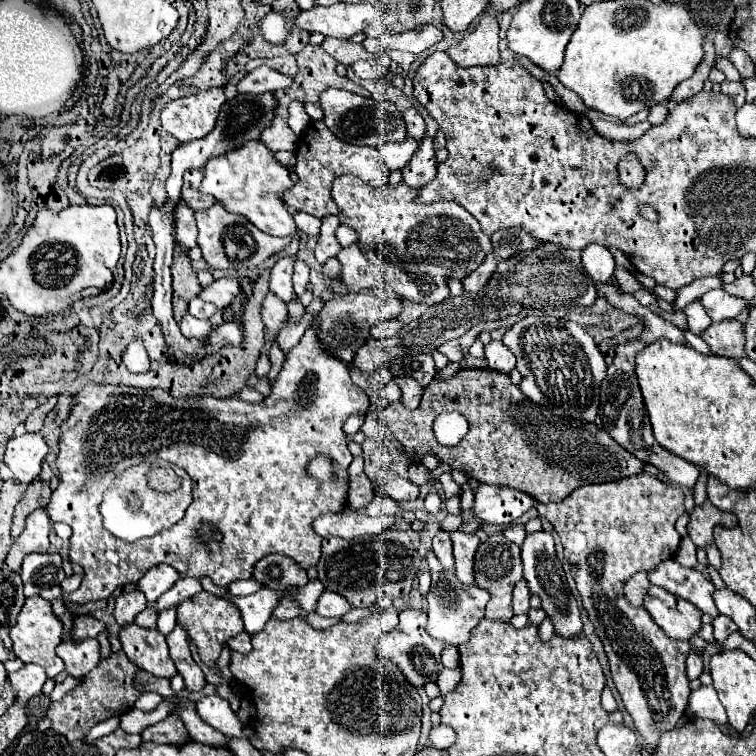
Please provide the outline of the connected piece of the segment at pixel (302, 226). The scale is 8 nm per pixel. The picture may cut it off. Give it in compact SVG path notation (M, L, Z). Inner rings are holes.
M295 212L295 224L307 236L317 236L319 228L321 228L321 220L317 220L311 214L303 214L303 212Z

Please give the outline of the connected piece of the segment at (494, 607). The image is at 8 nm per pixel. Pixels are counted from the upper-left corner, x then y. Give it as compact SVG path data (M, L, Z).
M501 532L489 536L487 542L479 544L477 554L475 554L475 582L479 584L479 588L485 588L491 594L491 600L485 612L487 620L503 620L503 622L511 620L513 616L511 590L521 578L523 578L523 566L521 566L521 550L517 544L505 540Z

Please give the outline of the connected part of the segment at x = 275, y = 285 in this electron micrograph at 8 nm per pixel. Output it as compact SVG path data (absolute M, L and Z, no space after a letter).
M281 258L273 268L271 268L271 280L269 280L269 290L281 298L285 304L289 304L291 300L295 300L295 292L293 292L293 258Z

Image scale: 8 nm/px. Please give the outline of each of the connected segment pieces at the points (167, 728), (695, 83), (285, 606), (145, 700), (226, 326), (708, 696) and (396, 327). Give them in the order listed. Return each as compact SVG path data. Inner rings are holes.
M169 714L165 720L145 728L141 732L141 738L145 742L161 742L161 744L185 744L187 740L191 740L183 720L179 714Z
M705 38L705 58L703 64L699 64L699 68L695 70L695 74L691 78L687 78L683 84L679 84L679 88L675 88L675 92L671 94L671 100L687 100L691 96L695 96L697 92L703 90L703 82L707 80L711 68L715 62L715 46L713 40Z
M281 600L279 606L273 610L273 616L279 618L279 620L285 620L285 618L295 618L301 614L301 608L293 602L293 600Z
M145 692L145 694L141 694L139 698L137 698L137 702L135 702L135 706L137 708L141 708L141 710L155 710L157 708L157 704L161 702L163 698L159 696L159 694L155 694L155 692Z
M223 322L221 326L213 328L209 352L217 352L223 346L239 346L243 340L243 330L235 322Z
M713 685L702 686L689 695L689 714L697 718L709 719L720 724L727 724L728 718Z
M395 318L395 320L385 320L385 322L375 324L373 330L371 330L371 334L375 338L389 338L389 336L395 336L401 328L403 328L403 322Z

